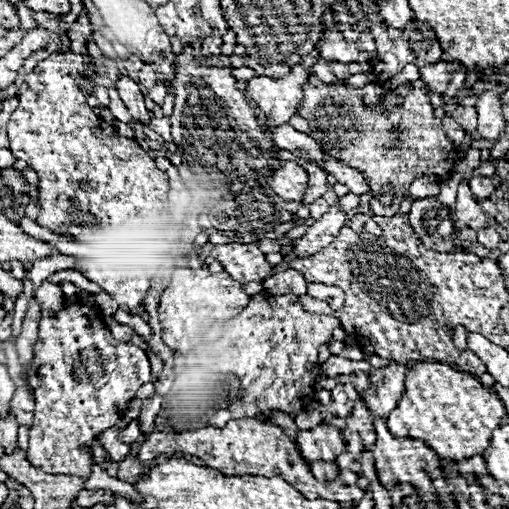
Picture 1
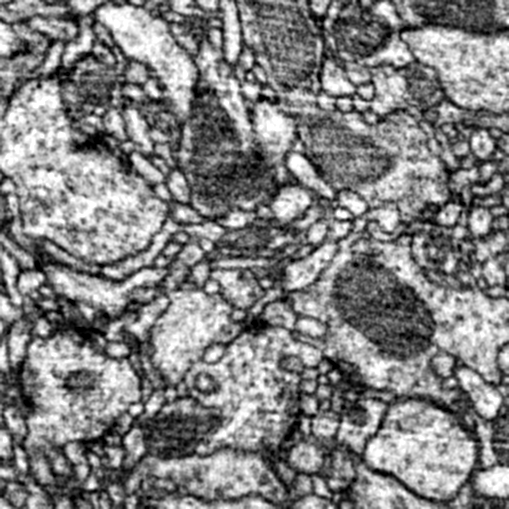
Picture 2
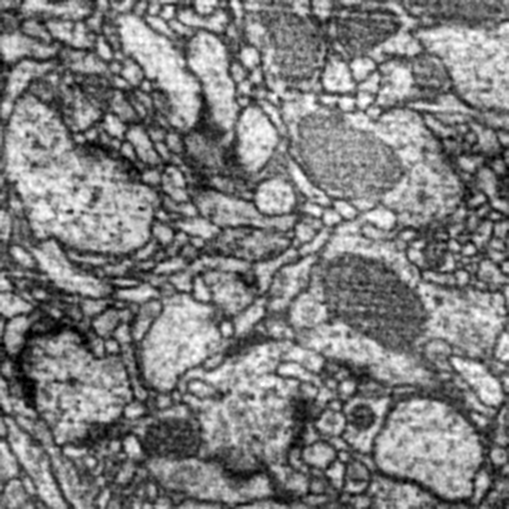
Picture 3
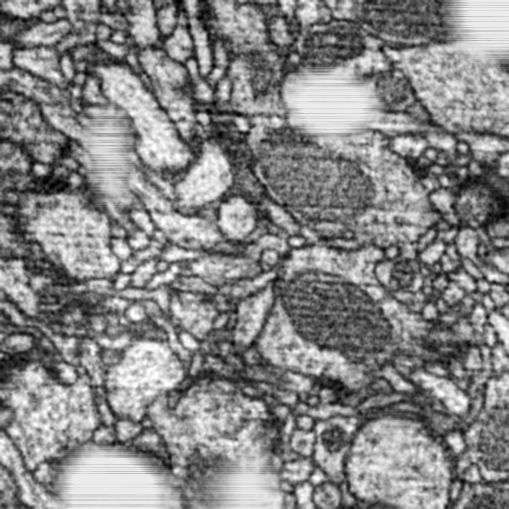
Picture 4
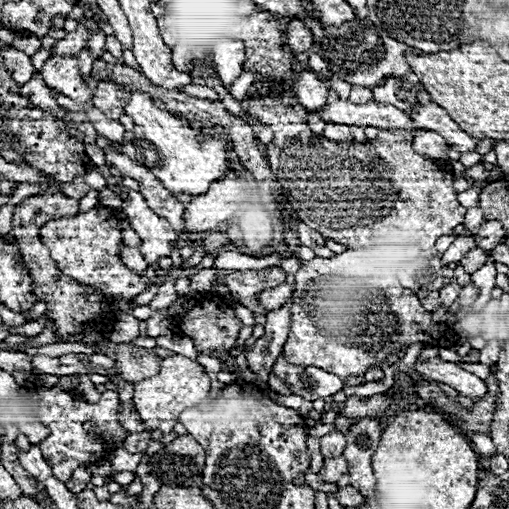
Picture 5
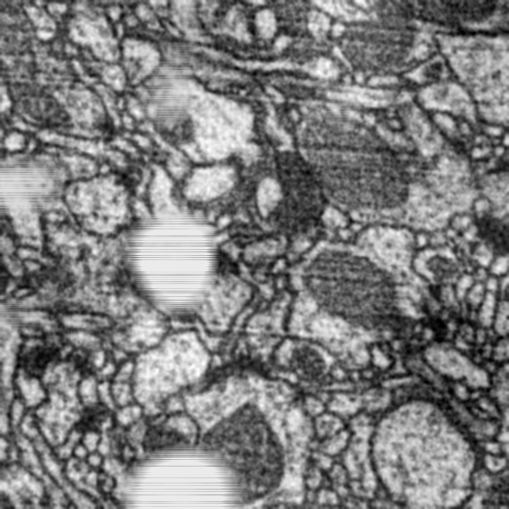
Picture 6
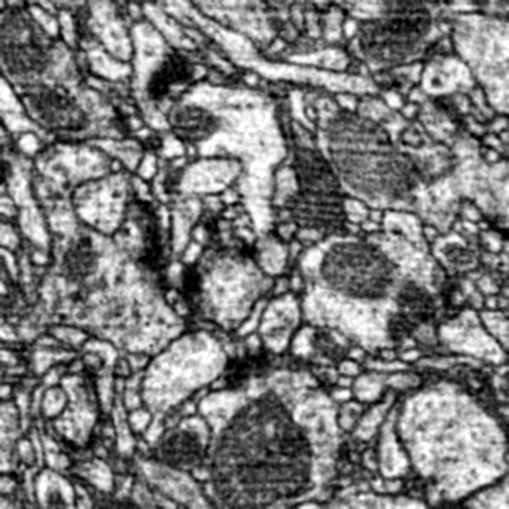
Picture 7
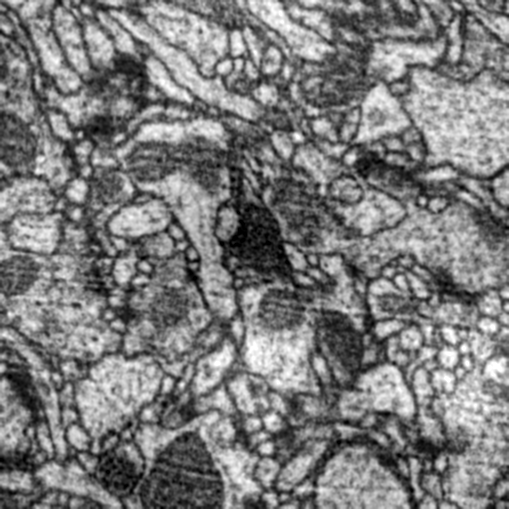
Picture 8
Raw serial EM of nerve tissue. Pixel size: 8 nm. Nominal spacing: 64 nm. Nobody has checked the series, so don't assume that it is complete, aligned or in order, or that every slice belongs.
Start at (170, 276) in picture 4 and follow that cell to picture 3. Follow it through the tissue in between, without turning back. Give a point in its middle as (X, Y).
(176, 265)

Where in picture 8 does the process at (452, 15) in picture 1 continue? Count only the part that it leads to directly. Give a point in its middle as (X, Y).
(476, 125)

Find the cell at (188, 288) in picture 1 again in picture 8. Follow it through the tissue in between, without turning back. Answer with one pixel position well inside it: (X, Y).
(116, 390)

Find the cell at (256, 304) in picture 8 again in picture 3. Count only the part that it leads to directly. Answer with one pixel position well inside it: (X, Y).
(366, 302)

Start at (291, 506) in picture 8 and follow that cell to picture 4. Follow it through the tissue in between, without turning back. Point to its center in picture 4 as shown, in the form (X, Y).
(328, 497)

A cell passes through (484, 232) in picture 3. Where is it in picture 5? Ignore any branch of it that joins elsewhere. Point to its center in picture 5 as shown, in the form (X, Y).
(473, 261)

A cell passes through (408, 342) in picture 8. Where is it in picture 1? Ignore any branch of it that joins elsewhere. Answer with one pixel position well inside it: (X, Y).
(490, 238)

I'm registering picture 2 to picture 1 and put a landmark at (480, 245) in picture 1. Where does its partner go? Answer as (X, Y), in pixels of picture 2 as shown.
(486, 277)

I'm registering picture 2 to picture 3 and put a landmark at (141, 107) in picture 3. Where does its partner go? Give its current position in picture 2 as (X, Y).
(141, 105)

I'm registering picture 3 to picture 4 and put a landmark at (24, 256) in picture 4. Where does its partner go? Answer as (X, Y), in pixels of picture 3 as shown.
(58, 229)

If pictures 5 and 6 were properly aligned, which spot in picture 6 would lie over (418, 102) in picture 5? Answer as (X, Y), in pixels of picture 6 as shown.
(439, 82)

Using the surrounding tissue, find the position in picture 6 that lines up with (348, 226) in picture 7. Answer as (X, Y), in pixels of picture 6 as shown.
(334, 239)

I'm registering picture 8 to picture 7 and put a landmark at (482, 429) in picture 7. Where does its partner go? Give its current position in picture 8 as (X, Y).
(392, 491)

